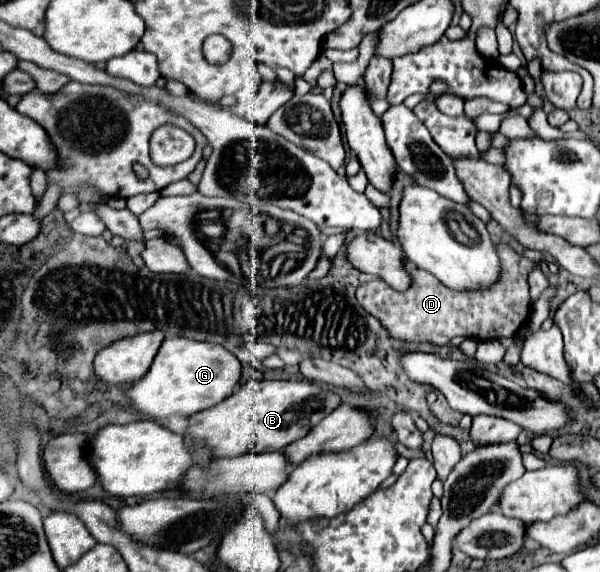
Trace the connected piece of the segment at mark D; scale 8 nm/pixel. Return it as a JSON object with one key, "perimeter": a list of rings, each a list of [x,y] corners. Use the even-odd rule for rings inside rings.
{"perimeter":[[[499,244],[497,254],[501,258],[501,268],[503,268],[503,276],[499,278],[501,282],[493,284],[489,290],[483,290],[483,292],[451,292],[451,288],[439,284],[439,280],[435,280],[435,276],[431,276],[431,272],[423,272],[415,266],[409,266],[409,270],[413,274],[413,286],[409,290],[399,292],[399,290],[393,290],[383,280],[371,280],[371,282],[361,284],[357,288],[355,296],[357,296],[357,302],[369,314],[379,318],[381,324],[399,340],[411,340],[411,342],[417,340],[417,342],[431,342],[431,344],[443,346],[455,336],[467,336],[467,338],[473,338],[473,340],[493,340],[493,338],[501,338],[501,336],[515,336],[517,330],[527,320],[527,312],[529,312],[529,306],[531,306],[527,274],[533,268],[533,262],[527,260],[525,256],[519,256],[507,244]]]}

